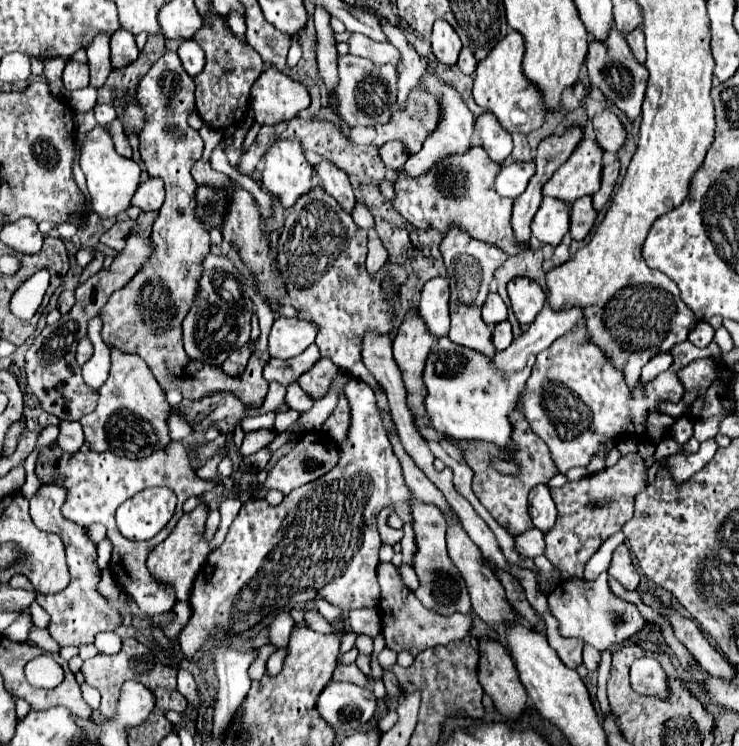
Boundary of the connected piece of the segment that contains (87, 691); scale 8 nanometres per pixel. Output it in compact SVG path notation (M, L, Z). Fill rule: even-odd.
M82 685L82 697L84 697L84 701L92 707L92 709L98 709L98 705L100 705L101 695L94 689L94 687L90 687L90 685Z

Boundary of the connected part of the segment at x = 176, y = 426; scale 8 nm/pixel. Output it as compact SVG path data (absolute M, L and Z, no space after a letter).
M172 413L168 418L168 427L172 440L182 441L193 432L192 427L177 413Z

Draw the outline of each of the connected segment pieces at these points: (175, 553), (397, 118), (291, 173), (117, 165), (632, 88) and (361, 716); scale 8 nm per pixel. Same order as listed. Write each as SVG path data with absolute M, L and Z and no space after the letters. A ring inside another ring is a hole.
M198 505L192 513L188 515L182 515L180 521L176 523L176 527L172 529L172 533L168 535L166 541L158 543L148 561L146 561L146 567L150 569L150 573L160 579L162 583L168 583L168 585L174 585L176 589L176 597L178 601L188 601L190 597L190 589L194 585L194 579L200 571L200 567L204 565L208 553L210 553L210 547L208 547L208 541L202 539L202 533L204 533L204 523L206 523L206 517L208 517L208 507L206 505Z
M414 87L408 93L408 105L394 111L386 125L378 125L374 145L382 147L388 141L402 141L410 155L422 149L422 143L432 135L440 121L440 107L434 95L422 87Z
M278 137L278 141L264 153L264 171L262 171L264 187L280 199L282 207L292 207L298 197L312 191L312 165L306 161L300 139L298 137Z
M94 127L90 133L86 133L82 145L80 145L80 169L86 175L88 191L92 195L92 209L102 217L118 217L130 207L130 199L136 193L140 185L140 167L138 163L124 159L116 153L112 137L104 127Z
M612 29L610 37L608 37L608 45L598 45L596 41L590 41L586 69L588 69L588 77L590 77L592 85L598 87L620 111L624 111L628 121L636 121L642 115L640 107L644 101L648 73L646 73L646 67L642 67L642 65L638 65L638 61L634 61L634 55L630 53L626 39L616 29Z
M332 681L318 697L318 713L334 729L358 729L376 713L372 689Z

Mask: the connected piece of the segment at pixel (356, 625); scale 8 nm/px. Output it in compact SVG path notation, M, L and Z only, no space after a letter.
M370 608L355 609L348 613L347 620L356 634L370 635L372 639L380 631L380 617L378 611L370 611Z

